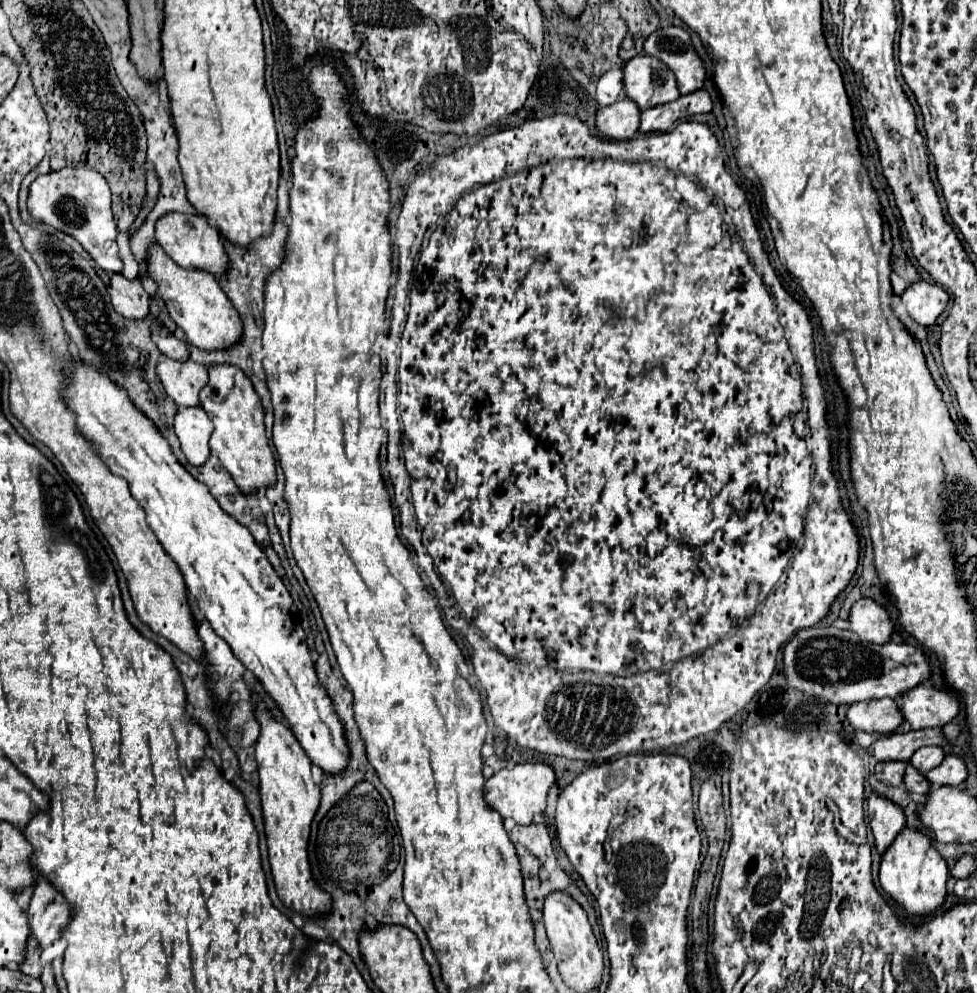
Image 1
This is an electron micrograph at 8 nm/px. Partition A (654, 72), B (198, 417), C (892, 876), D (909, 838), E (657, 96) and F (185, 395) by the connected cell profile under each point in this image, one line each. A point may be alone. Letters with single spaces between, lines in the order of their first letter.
A E
B
C D
F

